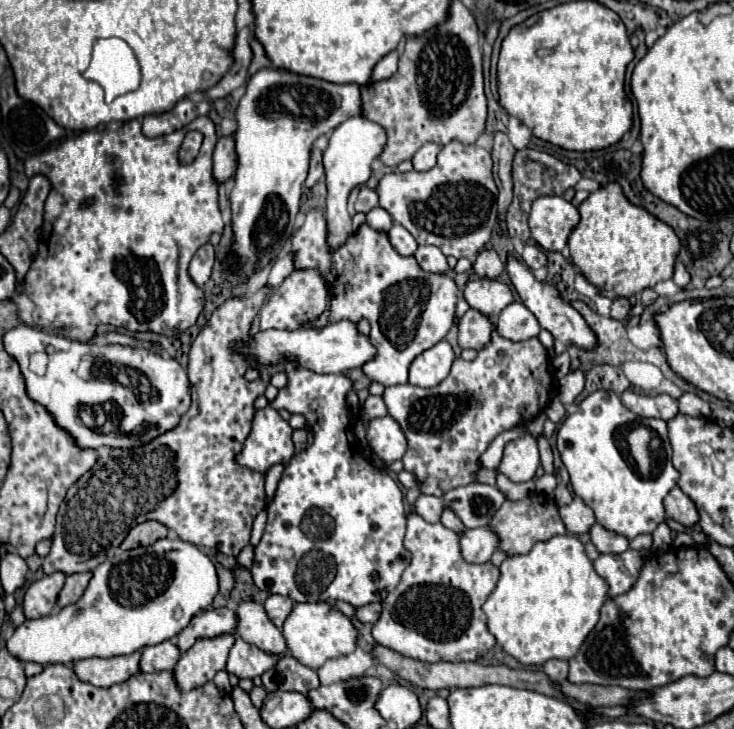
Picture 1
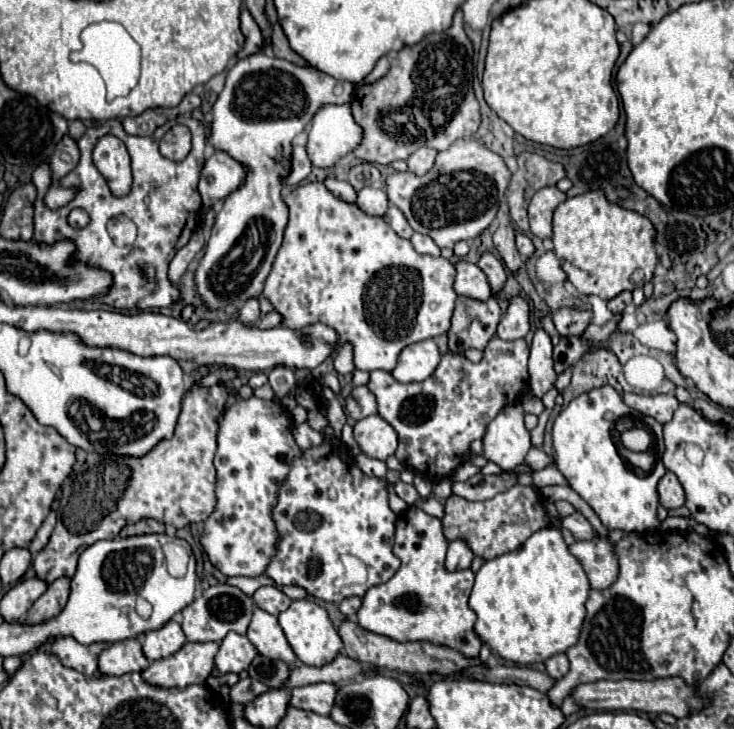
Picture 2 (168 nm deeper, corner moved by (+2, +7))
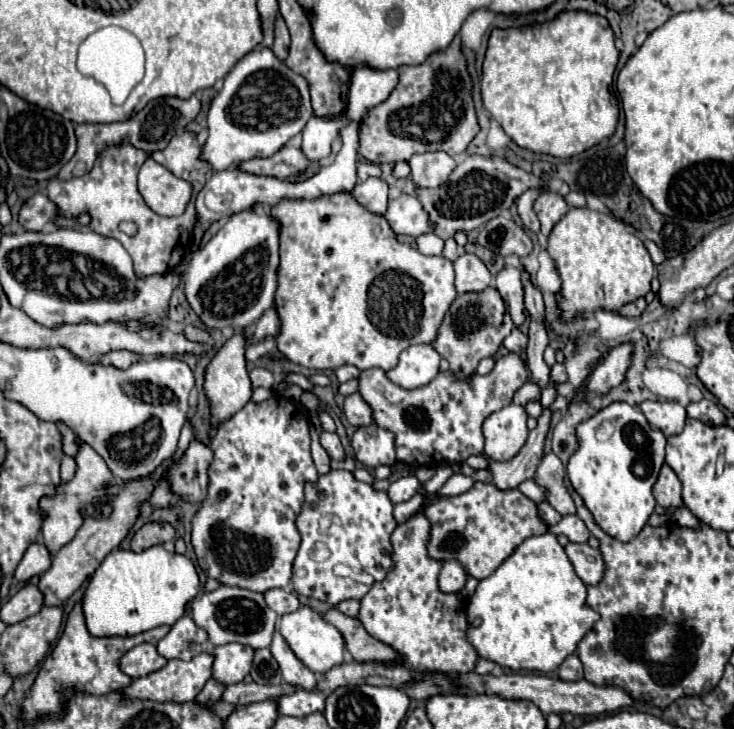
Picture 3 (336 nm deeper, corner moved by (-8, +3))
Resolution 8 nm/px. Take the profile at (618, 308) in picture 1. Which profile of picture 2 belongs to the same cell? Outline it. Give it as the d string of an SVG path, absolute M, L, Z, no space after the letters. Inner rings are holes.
M624 291L624 293L620 293L620 295L616 295L614 299L608 301L608 309L610 311L624 311L624 307L628 303L632 303L632 293L630 291Z

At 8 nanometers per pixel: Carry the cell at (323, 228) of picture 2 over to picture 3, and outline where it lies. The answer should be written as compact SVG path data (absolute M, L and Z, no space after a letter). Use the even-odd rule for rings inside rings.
M334 193L328 197L318 199L284 199L278 205L270 209L270 217L280 223L280 267L278 267L278 289L276 289L276 311L282 321L282 331L276 337L278 351L304 367L326 371L326 369L338 369L340 365L354 365L360 371L370 367L380 367L384 371L394 369L400 351L404 351L410 343L430 343L436 339L436 329L440 327L440 321L444 319L444 313L448 311L448 305L456 299L454 289L454 269L452 261L446 257L436 255L422 255L420 251L412 249L408 243L398 243L396 235L392 233L390 225L384 221L382 215L374 215L368 209L364 209L350 193Z

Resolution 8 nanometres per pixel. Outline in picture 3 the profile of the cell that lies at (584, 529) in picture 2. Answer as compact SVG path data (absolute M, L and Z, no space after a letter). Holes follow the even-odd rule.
M564 515L560 523L550 527L550 531L556 535L560 535L560 533L566 535L572 543L586 543L590 537L590 531L586 529L584 521L578 515Z

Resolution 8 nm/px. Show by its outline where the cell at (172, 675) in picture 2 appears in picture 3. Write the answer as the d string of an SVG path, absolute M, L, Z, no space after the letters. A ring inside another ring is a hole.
M200 653L190 661L180 661L180 659L170 659L162 669L134 679L124 691L124 699L148 699L148 701L174 701L174 703L188 703L194 701L194 697L200 693L204 683L212 677L212 655L210 653Z

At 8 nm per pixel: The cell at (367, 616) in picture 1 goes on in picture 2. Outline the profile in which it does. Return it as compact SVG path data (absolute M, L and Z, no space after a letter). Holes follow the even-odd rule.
M348 597L348 599L344 599L338 607L340 607L340 611L342 611L350 621L356 621L356 613L358 613L358 609L362 607L362 597Z

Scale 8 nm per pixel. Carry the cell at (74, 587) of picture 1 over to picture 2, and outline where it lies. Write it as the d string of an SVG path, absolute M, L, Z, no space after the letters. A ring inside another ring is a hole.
M70 577L56 579L54 583L48 585L46 593L32 605L26 623L42 623L46 619L56 617L64 609L68 595L70 595Z

